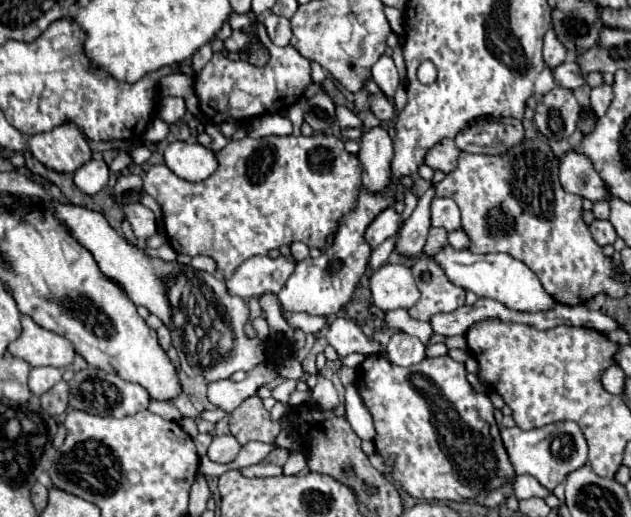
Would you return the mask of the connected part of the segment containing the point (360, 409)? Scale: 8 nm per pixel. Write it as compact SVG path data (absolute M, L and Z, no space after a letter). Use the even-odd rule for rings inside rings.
M354 385L346 387L344 401L346 401L346 417L352 425L352 429L356 431L356 435L364 441L376 441L376 429L372 423L372 415L366 409L366 405L364 405L364 401L358 395Z

